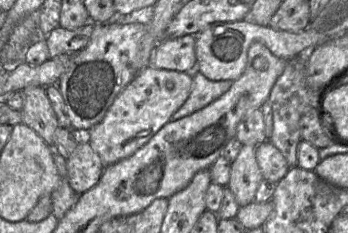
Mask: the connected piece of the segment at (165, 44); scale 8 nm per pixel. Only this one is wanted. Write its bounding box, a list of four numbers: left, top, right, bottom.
[149,34,196,72]

